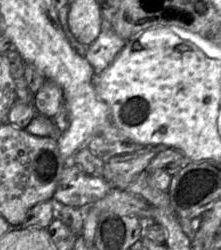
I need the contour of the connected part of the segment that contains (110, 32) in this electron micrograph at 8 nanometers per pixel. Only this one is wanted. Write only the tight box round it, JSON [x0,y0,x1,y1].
[85,19,126,74]

